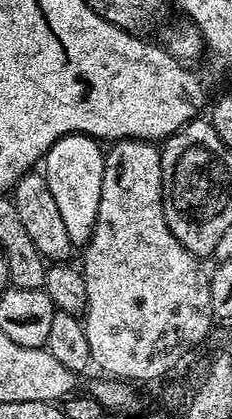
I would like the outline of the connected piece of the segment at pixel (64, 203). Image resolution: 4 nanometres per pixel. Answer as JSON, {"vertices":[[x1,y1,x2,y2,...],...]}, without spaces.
{"vertices":[[68,134,61,138,45,153,43,173,47,187,55,198,56,207,63,216,64,227,74,247,84,248,89,245,95,220,99,216,99,196,103,188,103,168,106,151,101,150,102,143,87,134]]}

